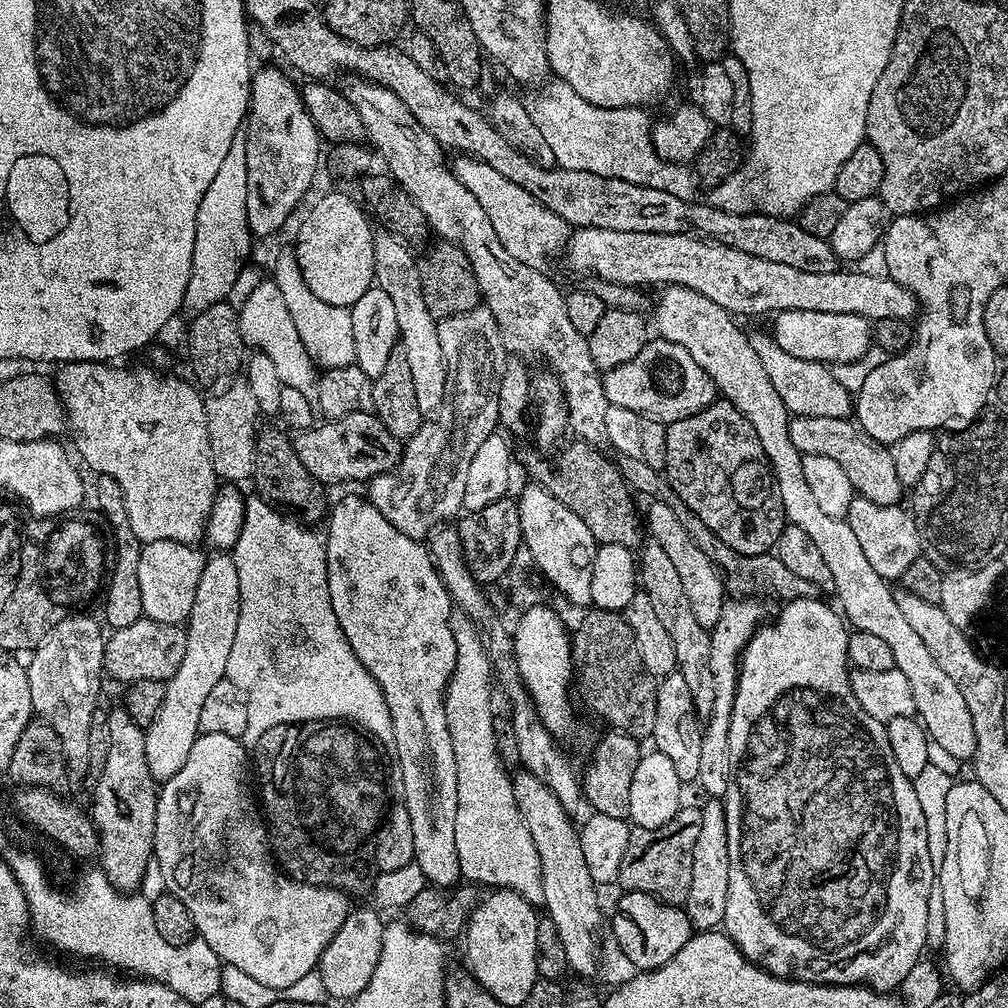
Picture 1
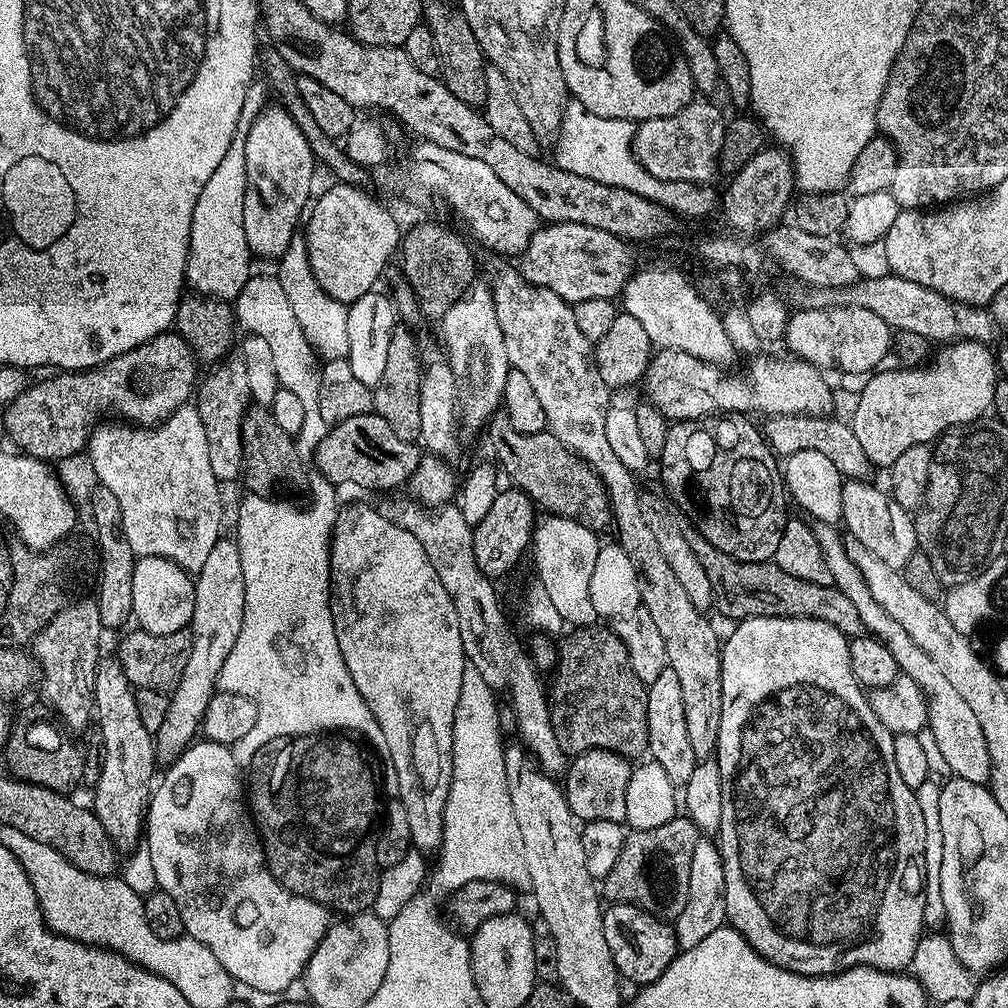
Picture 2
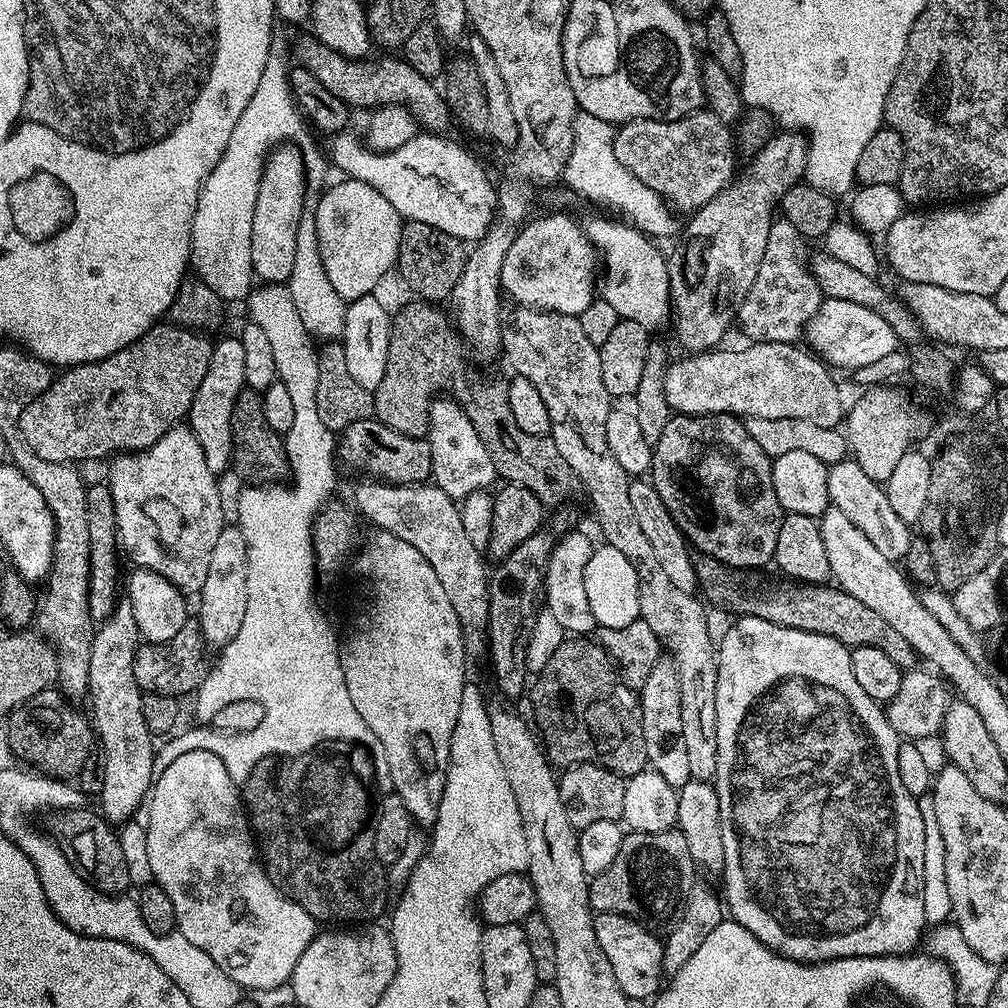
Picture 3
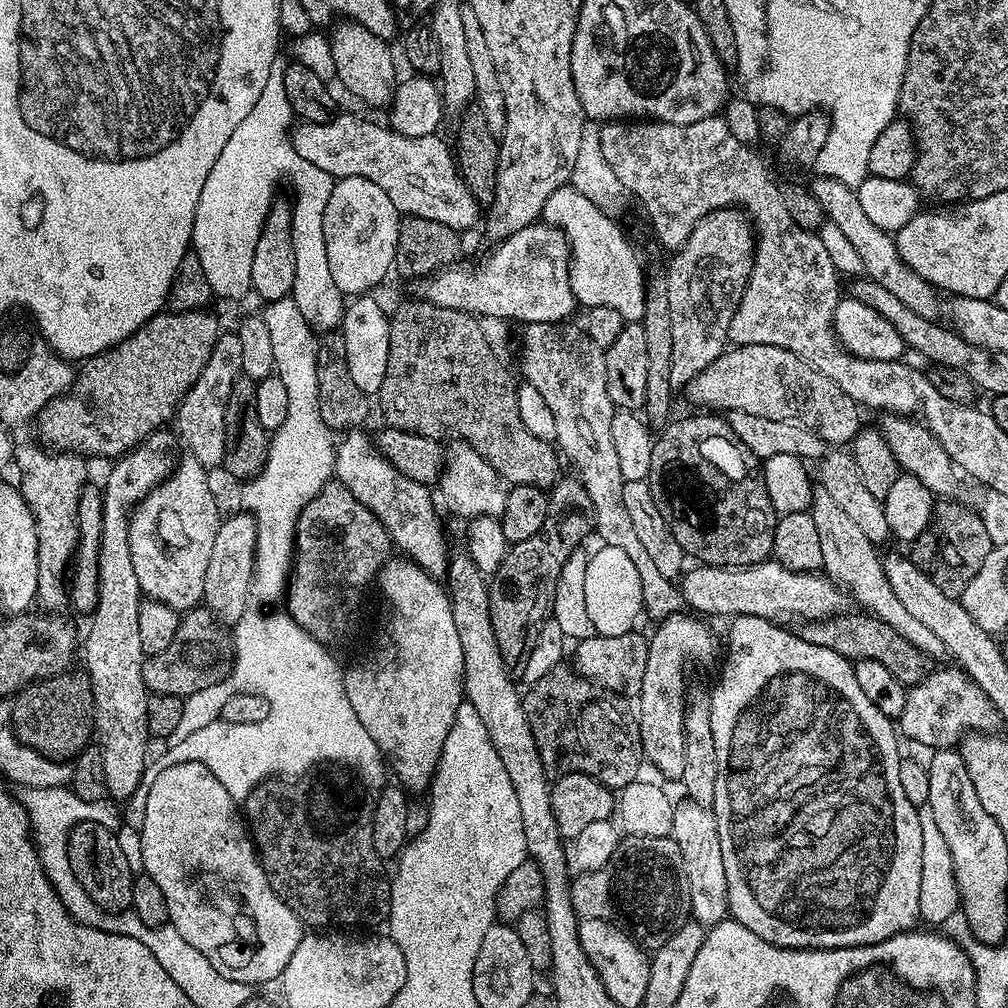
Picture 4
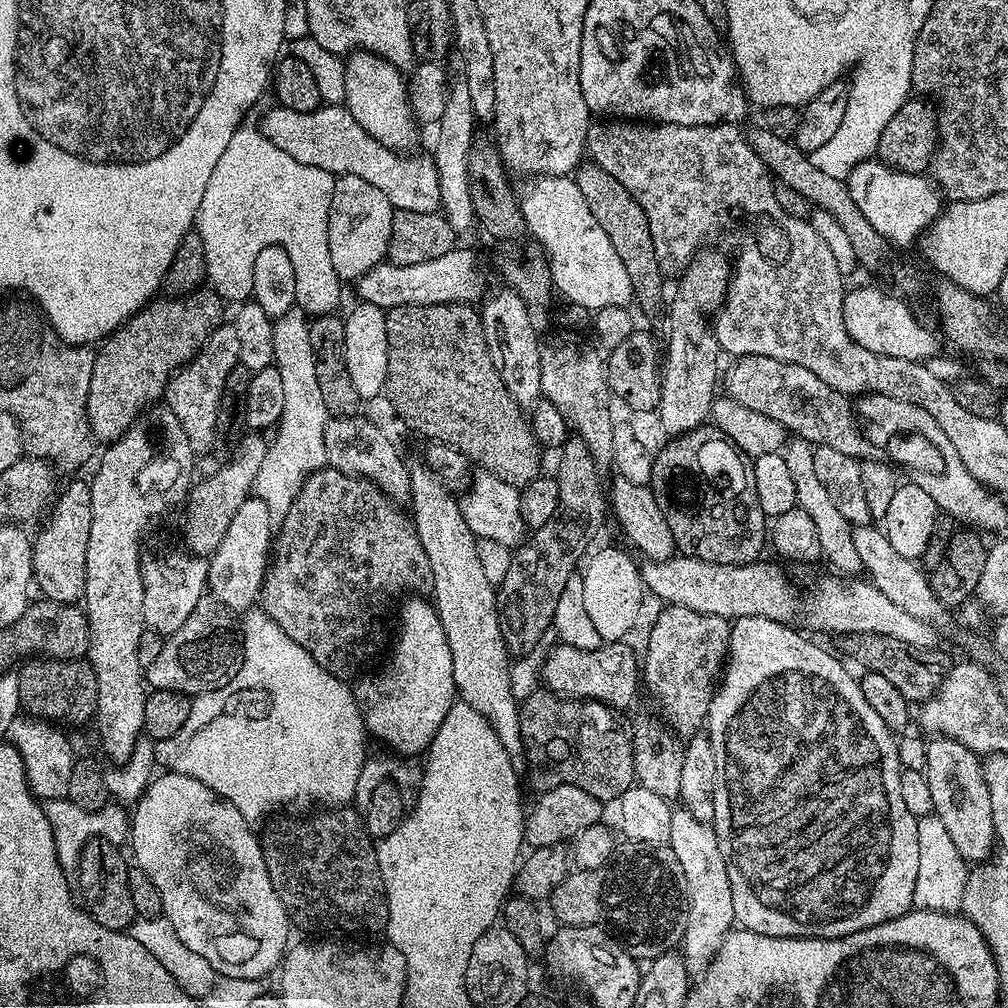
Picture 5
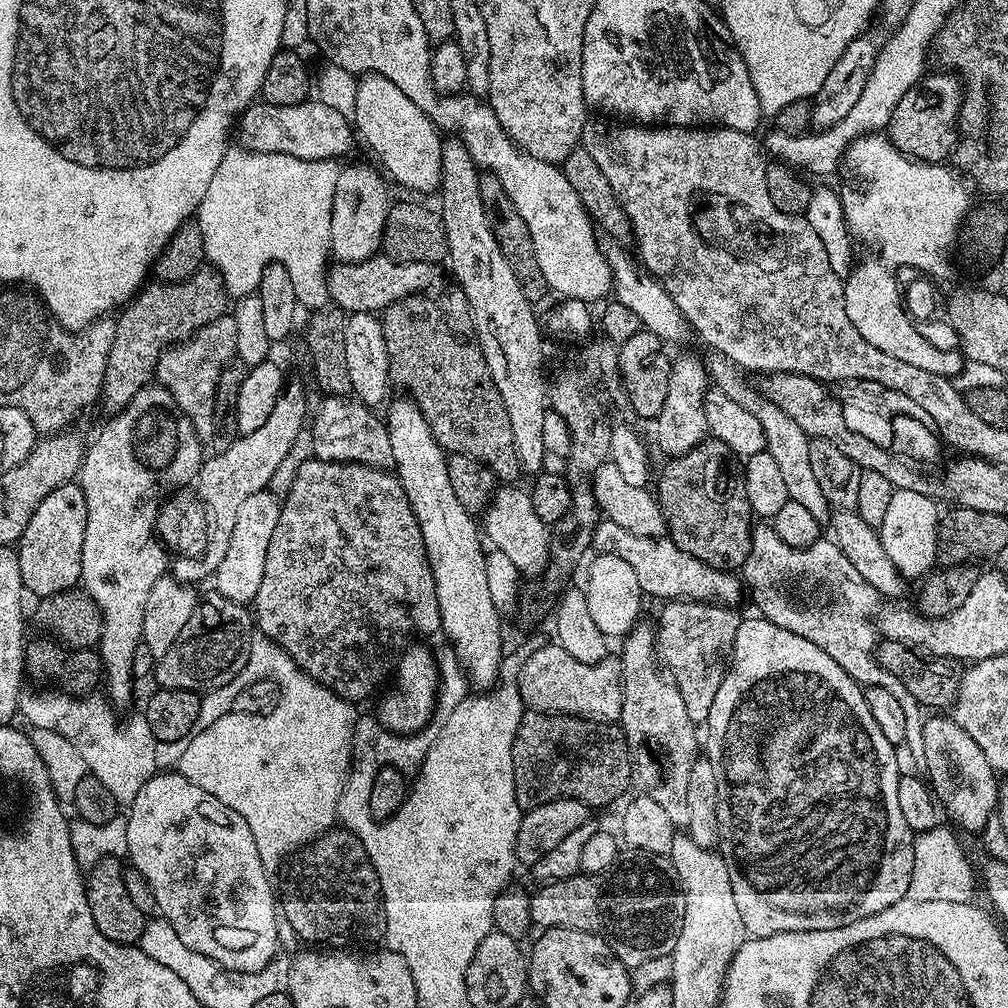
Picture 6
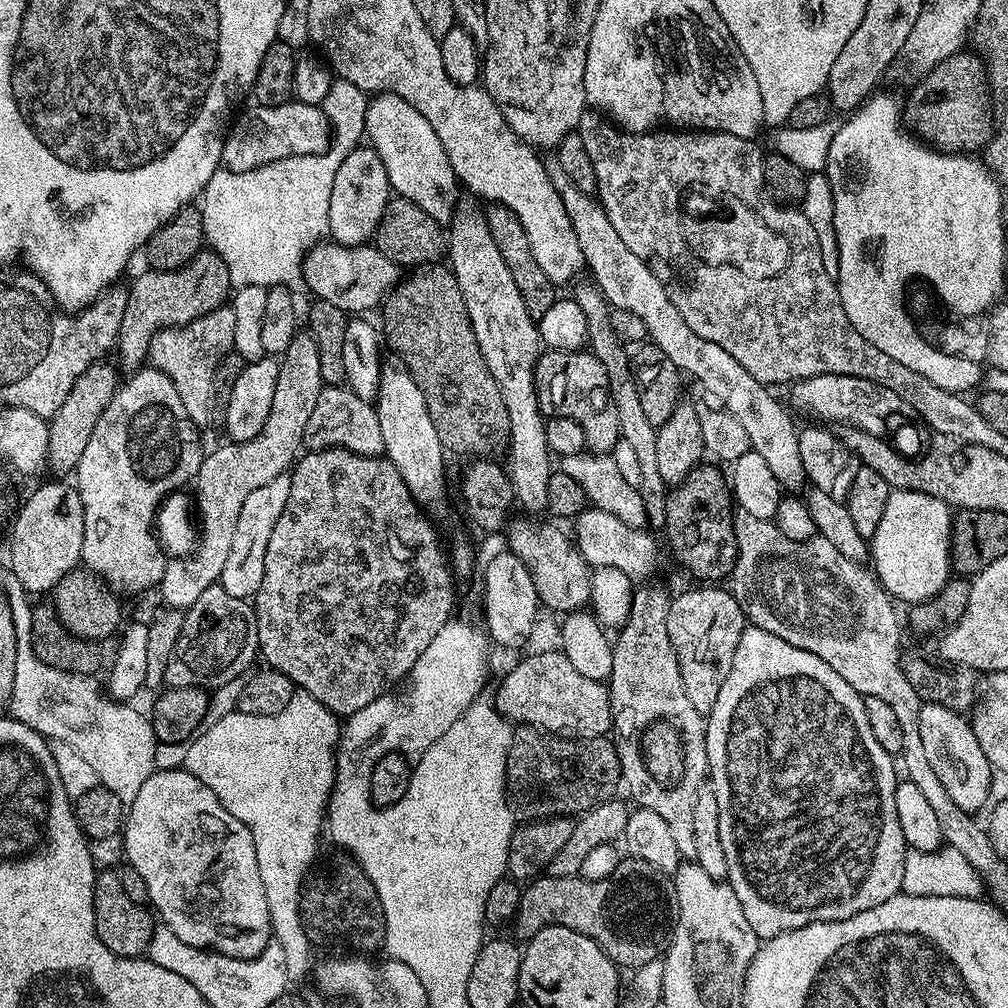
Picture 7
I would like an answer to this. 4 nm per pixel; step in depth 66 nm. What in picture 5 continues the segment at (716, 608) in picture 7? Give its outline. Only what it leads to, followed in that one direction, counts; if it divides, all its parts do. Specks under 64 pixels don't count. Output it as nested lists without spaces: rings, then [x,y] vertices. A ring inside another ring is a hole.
[[[669,604],[661,607],[652,629],[648,632],[648,649],[642,652],[642,684],[652,691],[654,699],[660,703],[664,716],[668,719],[667,727],[677,737],[691,738],[701,731],[702,725],[708,719],[708,707],[712,704],[718,681],[728,655],[728,639],[732,633],[729,621],[714,614],[698,614],[698,610],[686,610],[686,606]]]

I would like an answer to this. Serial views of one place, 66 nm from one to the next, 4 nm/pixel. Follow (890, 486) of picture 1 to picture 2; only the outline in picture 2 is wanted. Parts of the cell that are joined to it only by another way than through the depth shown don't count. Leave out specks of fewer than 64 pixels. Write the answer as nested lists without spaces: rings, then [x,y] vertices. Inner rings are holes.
[[[831,415],[826,416],[773,416],[767,421],[768,425],[763,425],[762,431],[768,447],[776,453],[777,457],[789,456],[798,450],[819,450],[821,454],[826,454],[834,466],[838,466],[840,475],[845,478],[864,478],[869,474],[870,465],[866,458],[866,450],[862,450],[862,445],[858,443],[858,438],[854,438],[854,430],[851,423],[840,420],[832,420]]]

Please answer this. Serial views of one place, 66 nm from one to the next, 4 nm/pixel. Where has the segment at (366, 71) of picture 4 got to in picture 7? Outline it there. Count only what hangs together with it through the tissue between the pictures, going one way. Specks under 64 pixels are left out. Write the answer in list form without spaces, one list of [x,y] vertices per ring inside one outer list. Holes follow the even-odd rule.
[[[377,93],[368,102],[365,135],[369,145],[382,158],[389,187],[397,195],[421,206],[436,221],[449,223],[456,212],[460,184],[430,122],[404,98],[392,93]]]

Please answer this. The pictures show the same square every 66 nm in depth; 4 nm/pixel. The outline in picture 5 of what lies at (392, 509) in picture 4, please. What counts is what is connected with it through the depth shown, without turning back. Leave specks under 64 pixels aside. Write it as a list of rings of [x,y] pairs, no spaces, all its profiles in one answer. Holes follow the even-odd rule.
[[[364,414],[355,416],[332,416],[324,431],[327,467],[342,470],[342,474],[360,476],[371,484],[379,486],[394,502],[407,501],[412,494],[410,486],[409,465],[404,465],[396,444],[375,424],[367,420]]]

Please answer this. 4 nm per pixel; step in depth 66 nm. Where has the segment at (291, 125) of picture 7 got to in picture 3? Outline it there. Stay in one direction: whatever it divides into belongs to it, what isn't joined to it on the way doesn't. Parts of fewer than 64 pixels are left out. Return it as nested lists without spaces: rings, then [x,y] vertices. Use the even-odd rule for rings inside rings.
[[[352,130],[335,133],[328,144],[327,159],[344,172],[345,177],[366,182],[366,186],[374,186],[394,210],[405,220],[414,222],[426,222],[426,226],[434,226],[462,242],[475,242],[481,240],[488,232],[492,224],[494,213],[498,208],[498,188],[495,183],[488,181],[479,162],[467,152],[460,144],[452,140],[443,140],[440,134],[417,134],[404,146],[394,149],[392,152],[376,152],[366,146],[365,141],[356,137]]]

